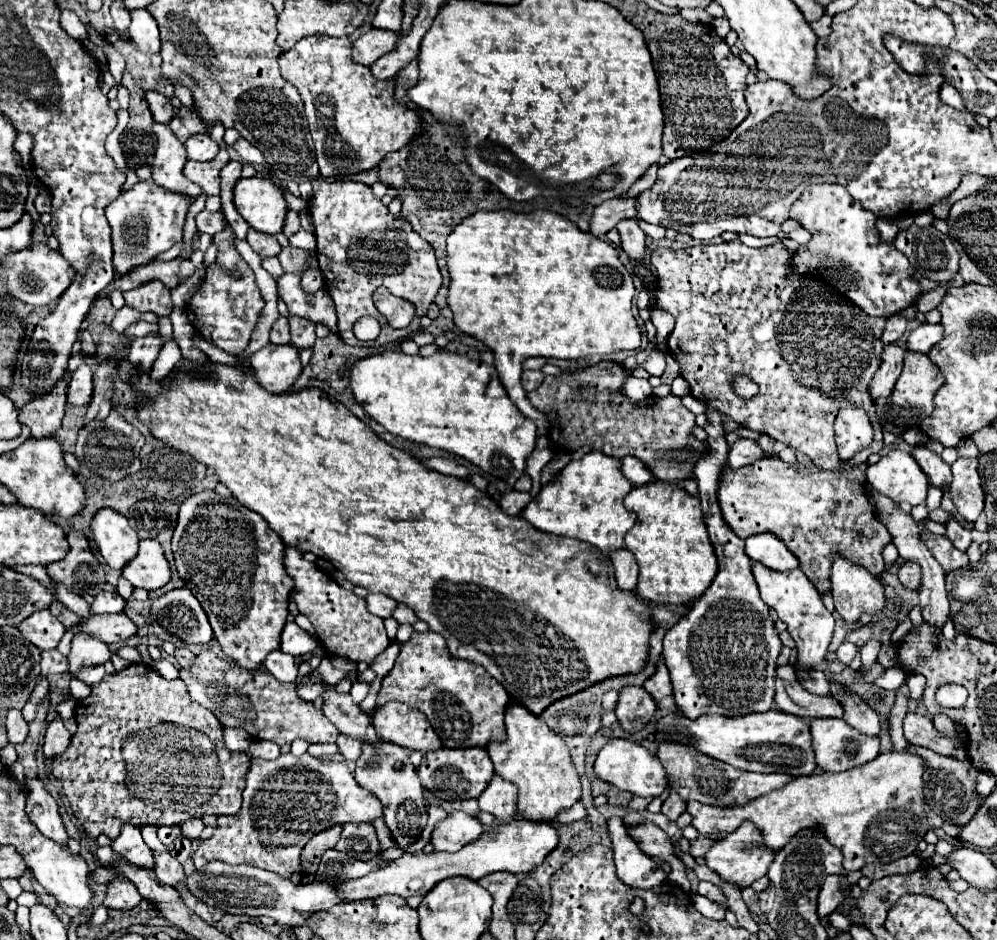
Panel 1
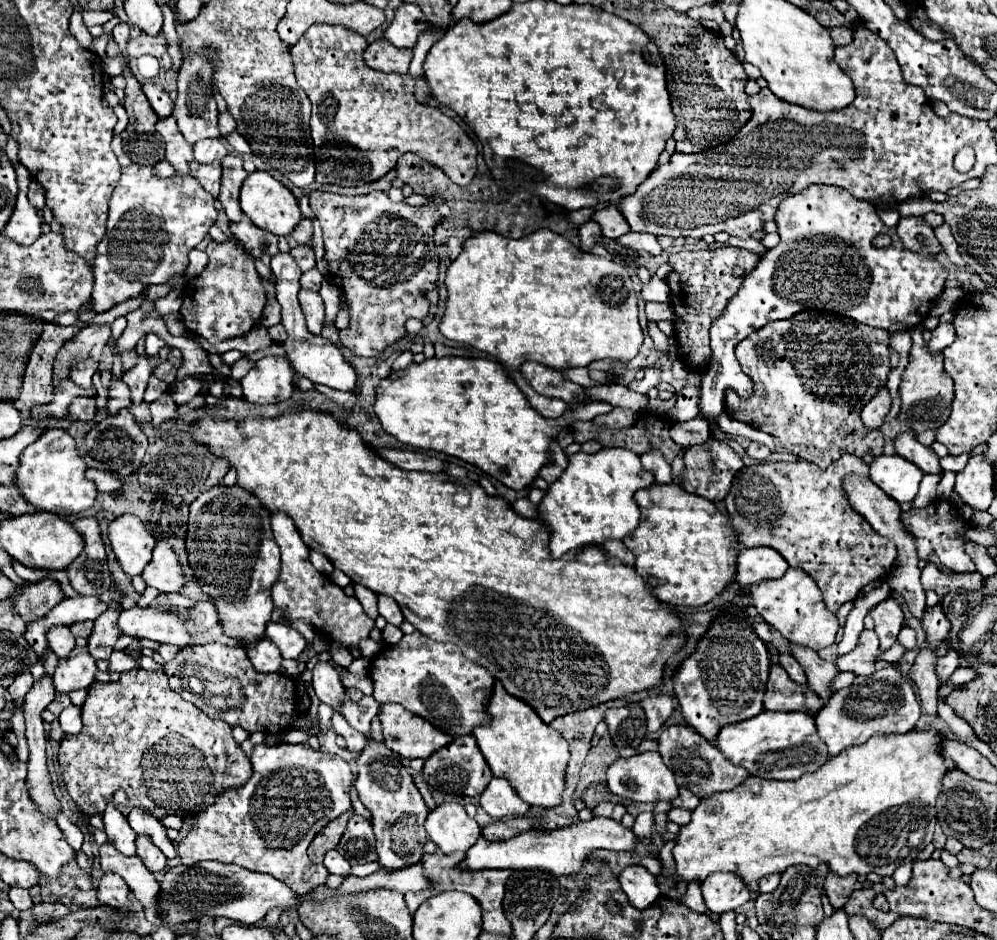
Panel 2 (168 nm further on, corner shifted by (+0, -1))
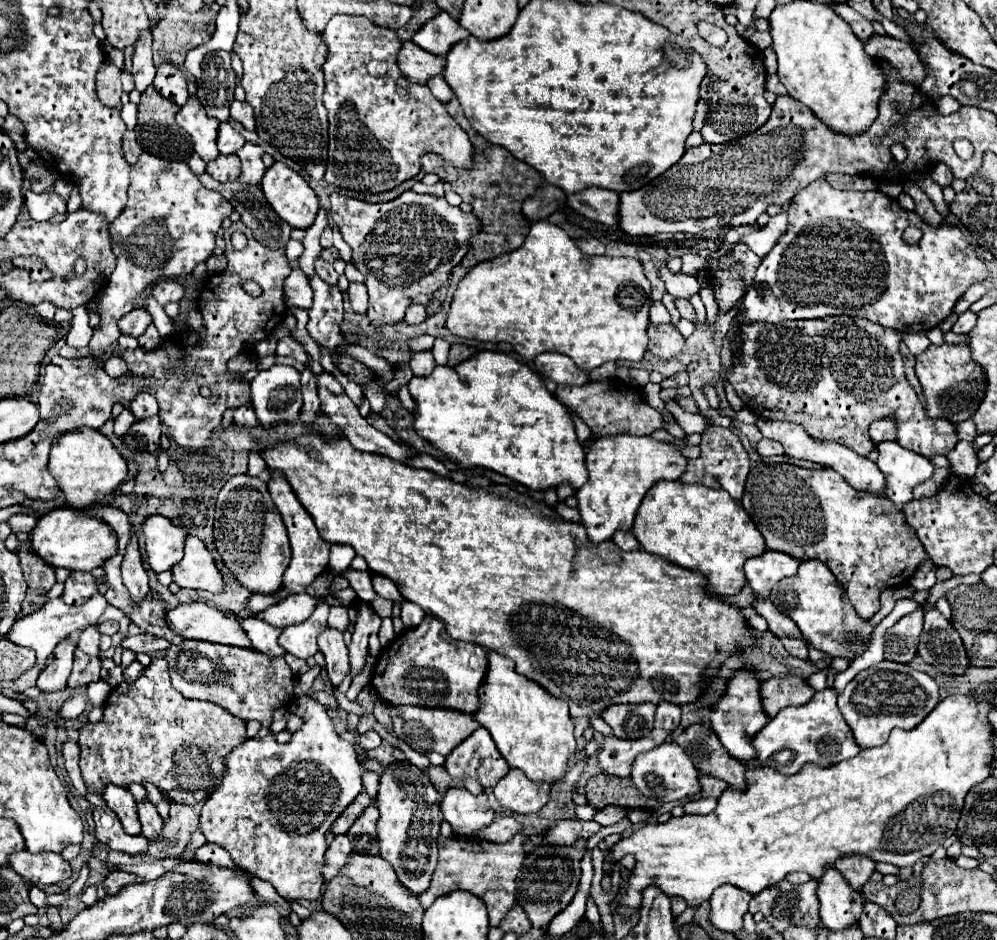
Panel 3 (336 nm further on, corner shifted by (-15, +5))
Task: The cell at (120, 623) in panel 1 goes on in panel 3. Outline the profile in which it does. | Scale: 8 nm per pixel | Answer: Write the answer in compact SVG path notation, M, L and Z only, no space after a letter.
M184 603L176 607L166 607L166 623L182 639L202 639L222 645L250 647L248 637L240 629L236 619L224 617L222 611L206 603Z

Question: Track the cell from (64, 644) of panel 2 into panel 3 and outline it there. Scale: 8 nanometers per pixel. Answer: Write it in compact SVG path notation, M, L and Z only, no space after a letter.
M88 627L80 633L80 639L78 639L78 649L88 653L88 655L98 655L98 643L100 643L100 633L96 627Z

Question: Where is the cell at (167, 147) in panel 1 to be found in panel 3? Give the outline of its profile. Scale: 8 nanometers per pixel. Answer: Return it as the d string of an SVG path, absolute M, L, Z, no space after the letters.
M194 95L176 113L176 123L192 137L194 151L204 161L212 161L212 159L216 159L220 155L218 147L216 147L216 131L218 131L220 123L212 121L204 113L204 107L200 105L200 101L196 101Z

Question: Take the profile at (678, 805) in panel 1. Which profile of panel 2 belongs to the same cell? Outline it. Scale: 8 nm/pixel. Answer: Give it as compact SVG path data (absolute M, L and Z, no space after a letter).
M681 789L679 791L679 797L675 797L673 801L673 807L683 807L683 809L689 809L689 811L693 811L697 805L699 805L699 799L697 799L697 795L693 795L689 789Z

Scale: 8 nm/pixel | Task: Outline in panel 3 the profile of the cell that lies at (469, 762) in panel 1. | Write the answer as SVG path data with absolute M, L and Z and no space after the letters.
M484 727L476 729L468 739L452 749L446 757L444 769L450 777L458 781L478 781L484 789L496 787L496 783L510 771Z

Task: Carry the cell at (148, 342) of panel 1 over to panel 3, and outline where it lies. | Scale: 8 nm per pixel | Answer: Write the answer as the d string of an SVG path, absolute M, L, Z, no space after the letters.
M140 391L136 395L136 399L132 399L128 403L128 409L134 413L136 419L144 419L144 417L152 417L158 413L158 401L154 395L146 393L146 391Z

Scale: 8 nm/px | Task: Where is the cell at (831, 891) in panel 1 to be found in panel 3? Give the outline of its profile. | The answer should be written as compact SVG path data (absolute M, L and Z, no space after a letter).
M846 857L844 861L840 861L840 865L836 865L836 869L858 891L876 871L876 863L868 861L868 857Z

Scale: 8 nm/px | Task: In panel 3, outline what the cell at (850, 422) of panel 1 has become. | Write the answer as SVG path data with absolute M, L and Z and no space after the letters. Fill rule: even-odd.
M756 463L746 483L742 507L764 535L768 549L788 553L798 561L820 559L826 563L862 619L878 611L878 597L884 587L908 581L926 559L922 543L904 527L904 513L888 497L852 489L830 467L804 469L790 463ZM816 501L824 515L822 535Z

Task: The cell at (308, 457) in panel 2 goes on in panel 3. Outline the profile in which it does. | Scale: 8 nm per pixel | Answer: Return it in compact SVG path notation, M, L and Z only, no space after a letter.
M304 433L296 439L278 441L272 447L262 447L260 455L266 461L266 467L270 473L278 473L286 477L292 491L304 505L304 509L312 515L320 531L320 537L324 541L354 547L356 555L364 557L372 573L392 579L406 601L420 605L426 615L440 619L454 639L478 643L488 651L510 657L516 663L516 671L520 675L542 685L554 697L566 701L570 709L570 717L592 717L600 709L606 709L608 705L614 705L614 703L658 705L660 701L670 701L674 705L682 705L682 703L696 701L696 697L700 695L700 687L696 685L702 681L704 669L712 663L714 651L724 651L728 655L728 653L744 649L746 645L754 641L754 637L750 637L750 631L746 627L746 619L740 615L738 607L704 593L706 579L702 575L692 573L690 569L678 567L670 561L664 561L662 557L646 553L642 549L630 551L630 553L620 551L613 544L612 539L598 545L593 544L588 541L588 535L582 523L564 521L554 509L548 509L544 503L536 503L532 497L518 493L512 487L496 485L496 493L490 493L484 487L470 487L466 483L456 483L448 477L436 475L434 471L416 469L406 463L396 463L384 455L358 451L350 445L346 437L326 439L318 433Z

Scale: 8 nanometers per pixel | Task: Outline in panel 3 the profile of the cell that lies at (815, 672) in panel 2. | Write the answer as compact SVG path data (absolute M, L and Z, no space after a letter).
M756 599L754 603L754 609L768 621L768 627L774 635L778 637L800 637L804 641L804 635L800 633L800 629L796 627L796 623L786 617L784 613L780 613L772 601L764 601L764 599Z

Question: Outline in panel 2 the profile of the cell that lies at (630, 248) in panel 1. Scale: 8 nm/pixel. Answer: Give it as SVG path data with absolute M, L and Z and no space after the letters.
M607 205L605 209L597 209L597 211L591 215L591 221L599 223L601 233L611 239L617 239L629 233L629 225L625 223L623 215L619 213L619 209L617 209L615 205Z

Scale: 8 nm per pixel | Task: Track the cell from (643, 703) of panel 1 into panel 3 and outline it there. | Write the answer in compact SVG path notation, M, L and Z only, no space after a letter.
M652 703L610 705L602 713L602 719L614 729L614 735L618 739L640 739L652 731L654 711L656 705Z

